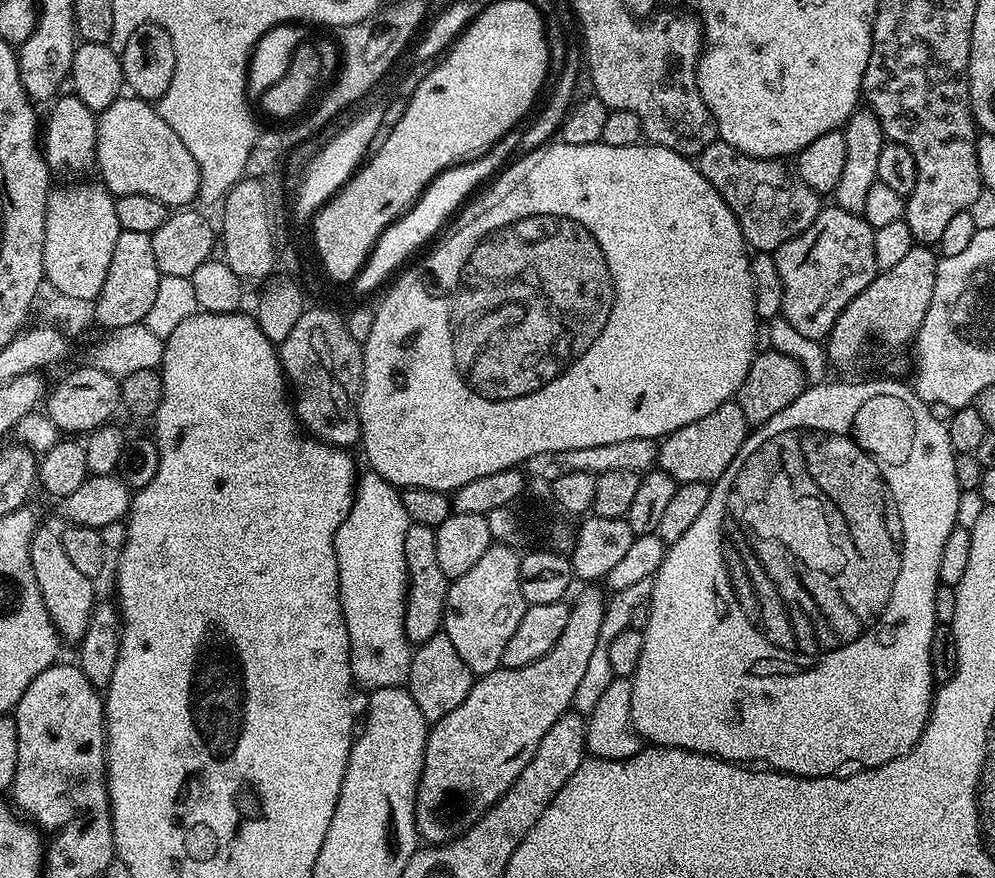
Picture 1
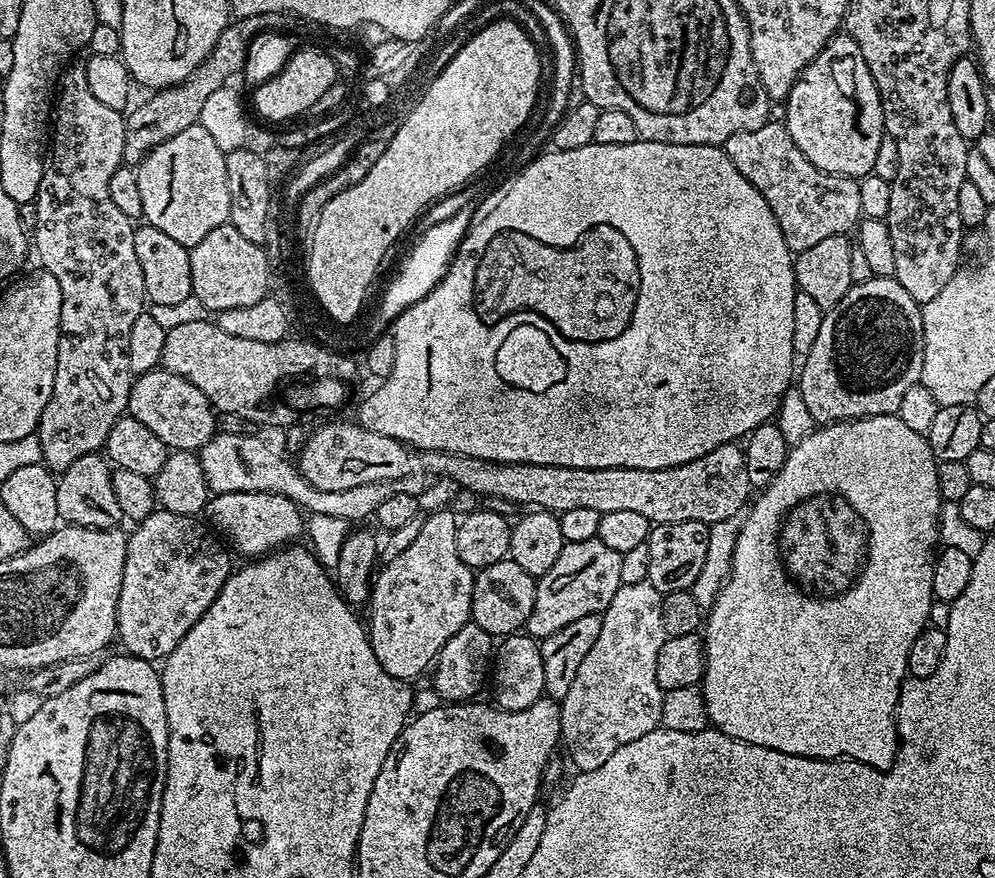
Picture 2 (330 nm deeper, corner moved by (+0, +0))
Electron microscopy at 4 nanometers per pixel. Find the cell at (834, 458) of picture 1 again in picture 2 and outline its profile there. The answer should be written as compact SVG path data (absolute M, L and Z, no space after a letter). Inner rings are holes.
M893 414L891 416L863 416L861 420L837 420L835 424L825 424L813 427L812 433L802 442L791 445L788 450L788 457L778 470L774 479L766 485L759 493L760 496L751 501L746 515L743 517L740 533L737 536L737 544L733 550L732 567L728 572L727 580L720 588L712 607L707 609L706 623L702 628L702 639L704 642L704 676L702 679L702 691L704 693L704 705L708 711L708 722L711 727L718 729L722 734L730 738L738 738L742 742L750 742L754 746L766 746L770 750L778 750L782 754L794 754L795 756L812 756L815 760L838 760L851 758L859 764L869 764L872 768L887 770L896 761L898 751L898 705L900 703L900 685L908 676L908 659L910 658L910 646L914 646L914 638L922 634L925 628L929 627L928 615L930 606L934 599L932 587L934 586L934 566L938 551L940 491L938 490L938 463L935 454L930 450L927 435L923 431L915 432L906 421L903 415Z

